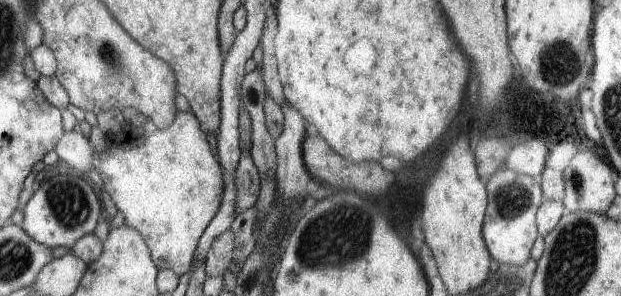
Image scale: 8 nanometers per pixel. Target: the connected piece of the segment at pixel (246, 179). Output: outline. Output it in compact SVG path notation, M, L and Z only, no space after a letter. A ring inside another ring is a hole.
M249 150L240 153L235 168L235 213L252 207L257 201L260 189L260 179L257 168L249 154Z

